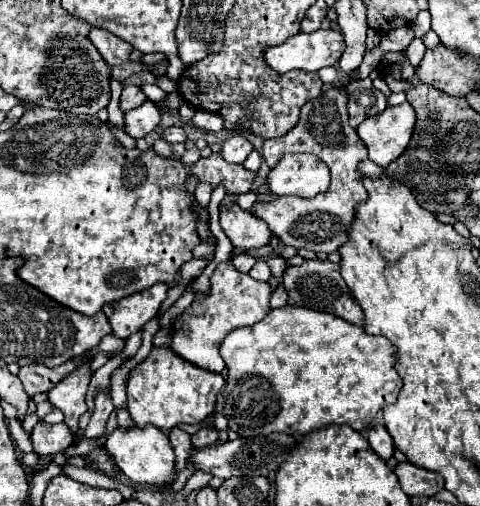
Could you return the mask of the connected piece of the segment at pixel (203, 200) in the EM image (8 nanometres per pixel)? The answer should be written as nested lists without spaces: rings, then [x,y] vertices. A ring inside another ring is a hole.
[[[199,183],[197,185],[197,188],[194,194],[196,196],[196,201],[203,208],[208,209],[212,191],[213,191],[213,186],[211,184]]]

